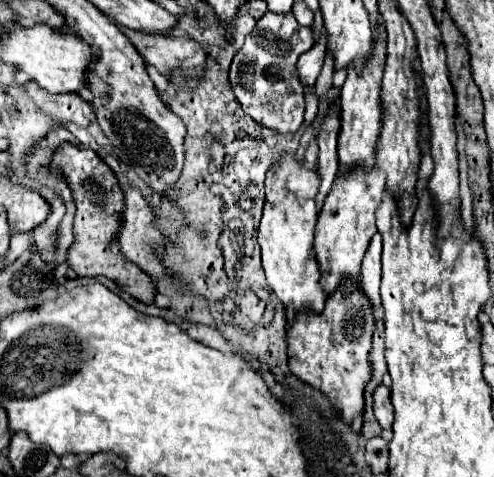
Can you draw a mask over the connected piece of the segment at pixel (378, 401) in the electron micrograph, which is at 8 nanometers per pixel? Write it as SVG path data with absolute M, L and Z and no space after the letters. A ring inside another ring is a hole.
M379 384L373 390L373 412L379 420L381 428L391 428L393 424L393 406L389 400L389 388L385 384Z

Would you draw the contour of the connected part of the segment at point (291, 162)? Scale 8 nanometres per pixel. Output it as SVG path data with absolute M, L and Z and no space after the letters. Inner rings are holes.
M281 154L277 164L267 172L265 180L265 208L263 218L259 226L259 246L263 256L263 270L267 276L267 286L275 292L279 302L287 308L293 308L295 314L301 312L313 312L321 314L327 296L319 288L321 270L313 256L313 230L317 224L317 206L315 206L315 194L319 190L319 178L315 170L309 170L303 166L303 160L291 154Z

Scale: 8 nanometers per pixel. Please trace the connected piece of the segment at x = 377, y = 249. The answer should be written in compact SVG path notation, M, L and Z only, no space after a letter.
M375 234L365 258L363 258L363 270L361 270L361 292L363 296L371 302L371 306L381 306L381 298L379 298L379 280L381 280L381 236Z

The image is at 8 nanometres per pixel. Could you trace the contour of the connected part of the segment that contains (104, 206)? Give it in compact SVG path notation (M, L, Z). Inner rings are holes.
M63 142L53 154L49 170L55 178L65 178L67 186L75 194L75 206L77 206L73 222L75 242L67 252L67 266L75 270L77 276L87 276L87 278L105 276L135 300L151 304L157 294L155 282L141 268L129 262L115 246L115 238L119 232L119 216L123 208L123 194L119 190L117 178L111 172L111 168L93 150Z

